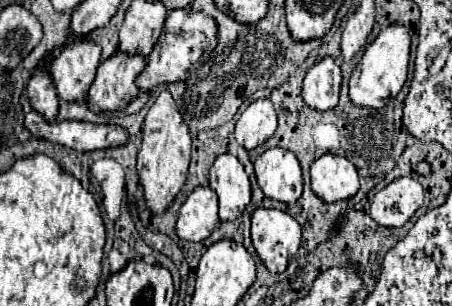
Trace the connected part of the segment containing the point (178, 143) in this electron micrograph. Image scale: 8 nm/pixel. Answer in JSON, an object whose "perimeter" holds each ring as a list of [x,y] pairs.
{"perimeter":[[[162,91],[144,119],[142,147],[138,151],[138,175],[140,175],[140,183],[144,185],[146,205],[154,215],[162,215],[172,203],[172,199],[178,195],[178,191],[182,189],[188,173],[190,151],[192,151],[192,141],[190,141],[188,125],[184,123],[172,95],[168,91]]]}

